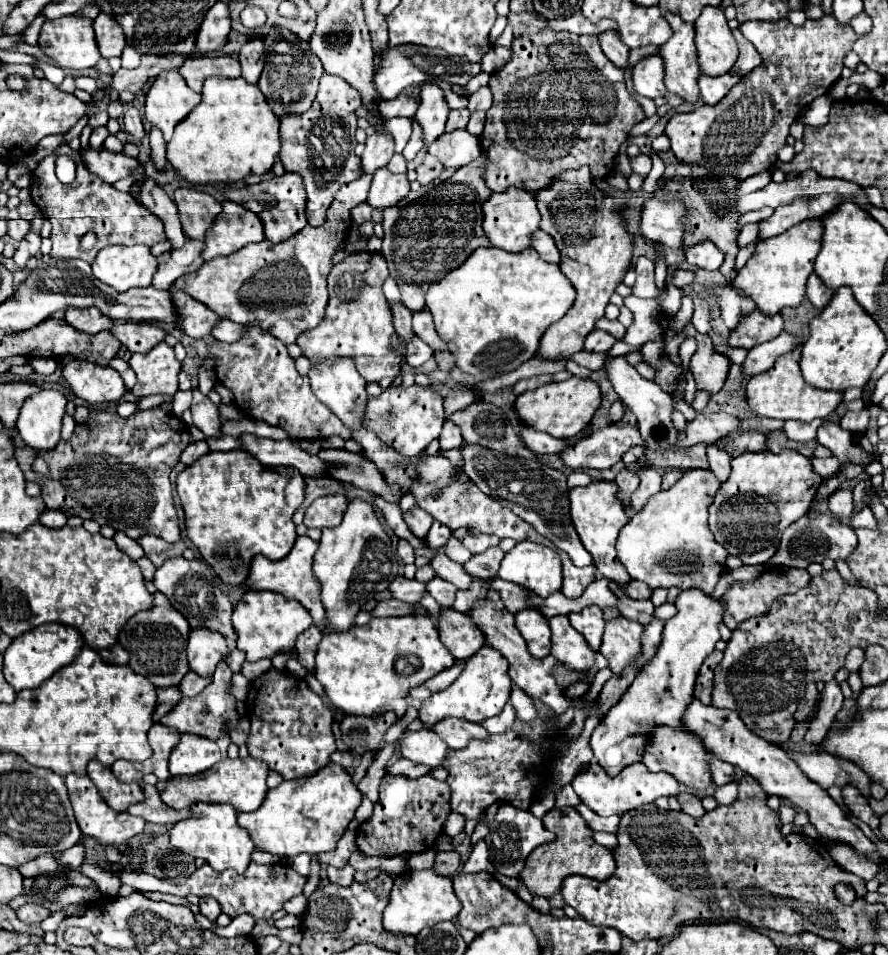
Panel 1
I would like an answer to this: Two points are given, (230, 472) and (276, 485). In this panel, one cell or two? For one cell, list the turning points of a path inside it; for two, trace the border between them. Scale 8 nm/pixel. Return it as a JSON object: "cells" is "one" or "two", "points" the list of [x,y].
{"cells":"one","points":[[253,472],[262,484]]}

